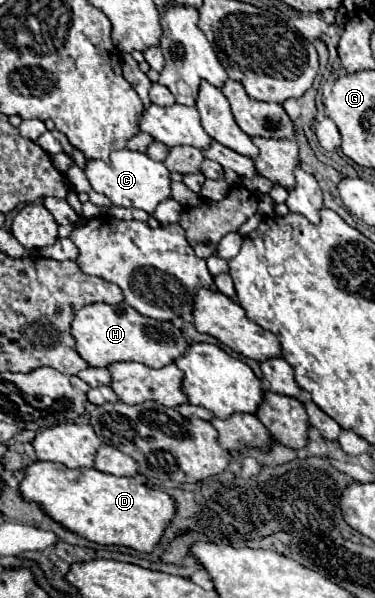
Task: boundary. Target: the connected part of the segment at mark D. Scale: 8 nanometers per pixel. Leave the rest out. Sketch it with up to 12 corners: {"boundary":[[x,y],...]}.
{"boundary":[[34,461],[18,485],[64,529],[152,551],[172,497]]}

